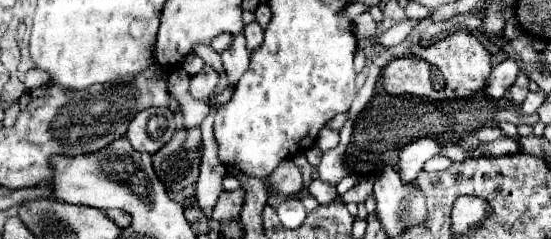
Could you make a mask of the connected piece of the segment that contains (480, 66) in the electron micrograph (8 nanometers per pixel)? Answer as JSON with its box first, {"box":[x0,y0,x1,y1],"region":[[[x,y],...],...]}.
{"box":[414,32,492,100],"region":[[[454,32],[448,38],[432,44],[428,48],[420,46],[414,56],[426,60],[430,66],[438,68],[442,74],[444,86],[442,86],[442,90],[430,92],[430,100],[448,100],[448,98],[454,100],[454,98],[464,98],[474,92],[480,92],[492,70],[490,53],[484,50],[484,46],[478,42],[476,36],[472,36],[468,32]]]}

